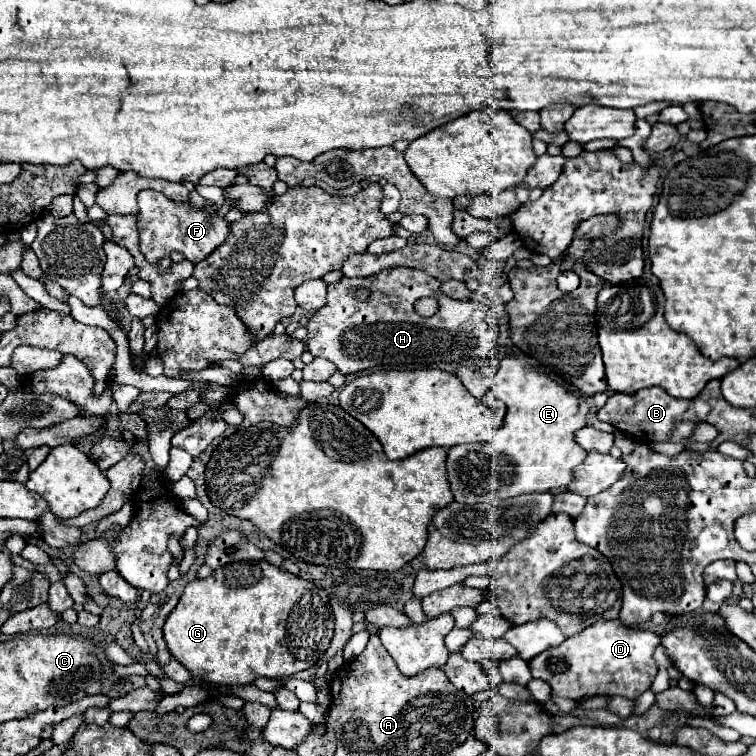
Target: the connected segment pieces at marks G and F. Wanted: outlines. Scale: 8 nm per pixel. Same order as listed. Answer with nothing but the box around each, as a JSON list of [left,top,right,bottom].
[[163,560,333,686],[137,190,231,262]]

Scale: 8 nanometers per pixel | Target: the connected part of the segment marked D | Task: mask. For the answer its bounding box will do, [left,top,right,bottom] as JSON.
[529,620,659,700]

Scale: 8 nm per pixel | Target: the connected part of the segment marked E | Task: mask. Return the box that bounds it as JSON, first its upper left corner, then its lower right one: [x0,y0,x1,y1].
[447,358,589,504]

